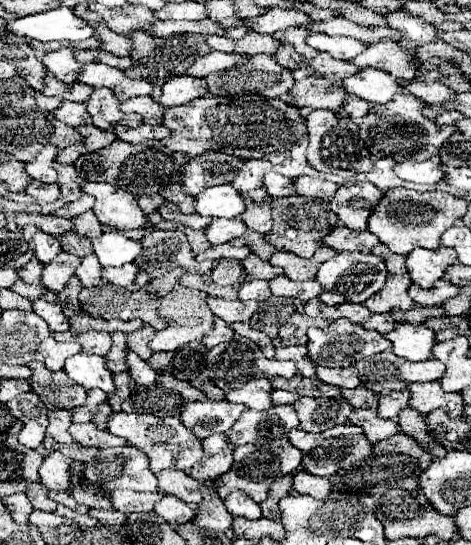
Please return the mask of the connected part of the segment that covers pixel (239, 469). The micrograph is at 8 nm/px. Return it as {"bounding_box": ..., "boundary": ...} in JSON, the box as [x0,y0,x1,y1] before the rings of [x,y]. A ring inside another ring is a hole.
{"bounding_box":[214,445,302,503],"boundary":[[[242,445],[242,447],[236,447],[234,449],[234,463],[232,463],[232,471],[220,475],[214,485],[216,485],[216,491],[218,491],[218,497],[220,499],[226,499],[232,491],[242,491],[246,493],[250,499],[254,499],[256,503],[264,501],[268,497],[268,489],[272,485],[272,481],[276,477],[282,477],[282,475],[288,475],[292,473],[294,469],[300,467],[300,461],[302,461],[302,455],[296,447],[292,445],[284,445],[284,447],[266,447],[266,445]]]}

